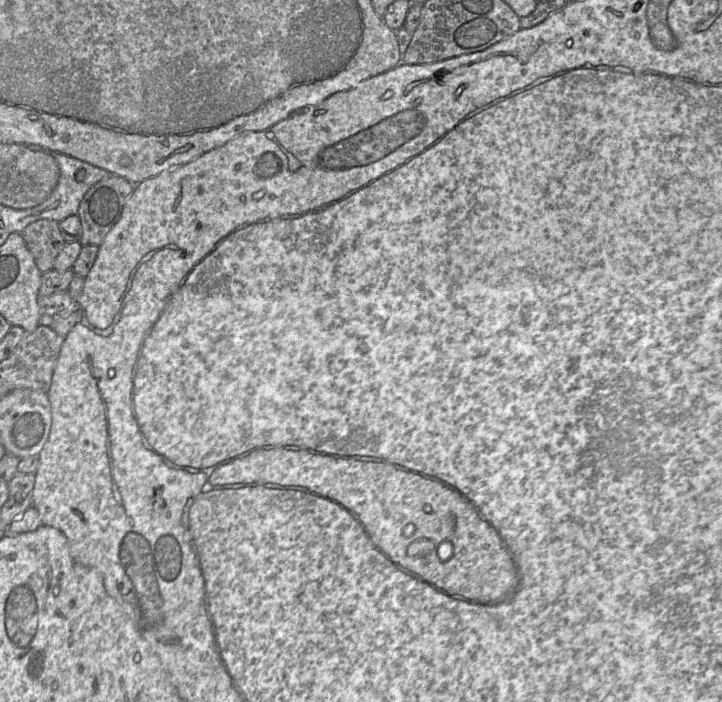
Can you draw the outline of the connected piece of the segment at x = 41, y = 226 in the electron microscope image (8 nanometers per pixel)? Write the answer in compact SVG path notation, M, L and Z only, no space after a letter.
M49 219L37 220L29 224L21 235L38 269L42 273L53 269L56 257L66 243L58 222Z

